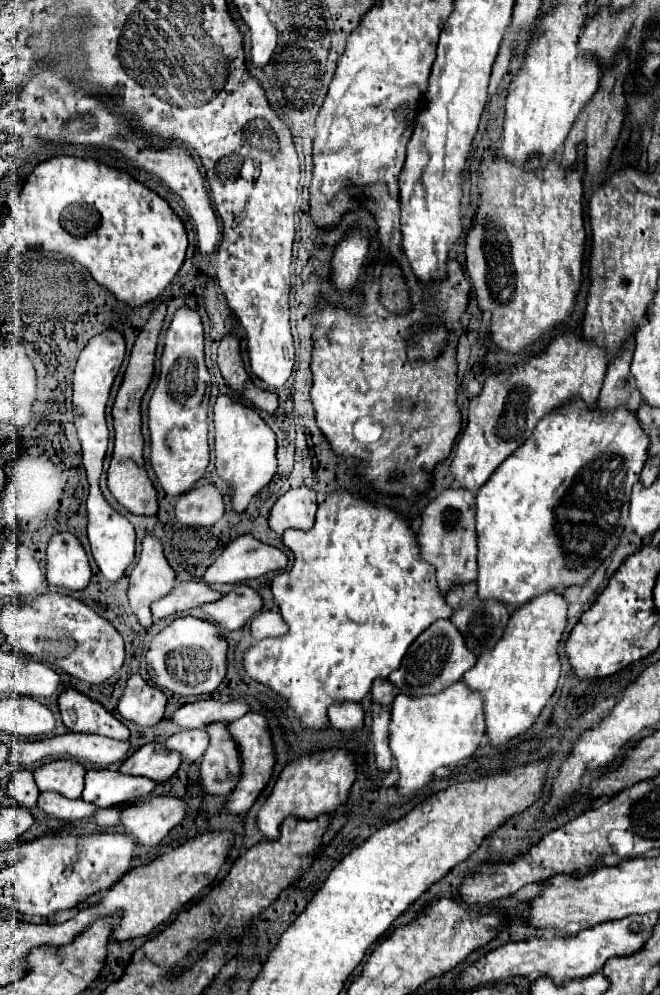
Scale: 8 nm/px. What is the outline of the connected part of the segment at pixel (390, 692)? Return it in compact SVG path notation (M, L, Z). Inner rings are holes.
M377 679L373 681L373 687L371 687L371 693L373 693L373 699L375 701L381 701L383 705L391 705L395 695L399 693L397 687L393 683L389 683L387 679Z

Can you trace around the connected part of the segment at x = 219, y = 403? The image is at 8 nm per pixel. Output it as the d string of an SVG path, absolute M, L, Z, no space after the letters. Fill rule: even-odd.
M229 395L217 397L213 407L213 423L215 423L217 475L233 489L233 509L237 513L243 513L247 509L249 499L259 489L263 489L277 471L275 433L253 407L247 407Z

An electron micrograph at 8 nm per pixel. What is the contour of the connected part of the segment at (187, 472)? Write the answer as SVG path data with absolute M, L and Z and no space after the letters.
M181 307L175 311L173 321L165 333L165 349L161 357L161 375L159 383L149 401L149 433L151 433L151 467L167 495L181 495L189 491L203 475L209 463L209 445L207 445L207 379L199 373L207 373L203 359L203 323L197 311Z

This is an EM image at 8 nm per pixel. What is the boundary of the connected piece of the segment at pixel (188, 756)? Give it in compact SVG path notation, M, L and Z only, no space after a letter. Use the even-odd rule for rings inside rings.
M185 729L171 735L165 745L173 751L179 751L185 761L197 761L209 745L209 735L205 729Z

